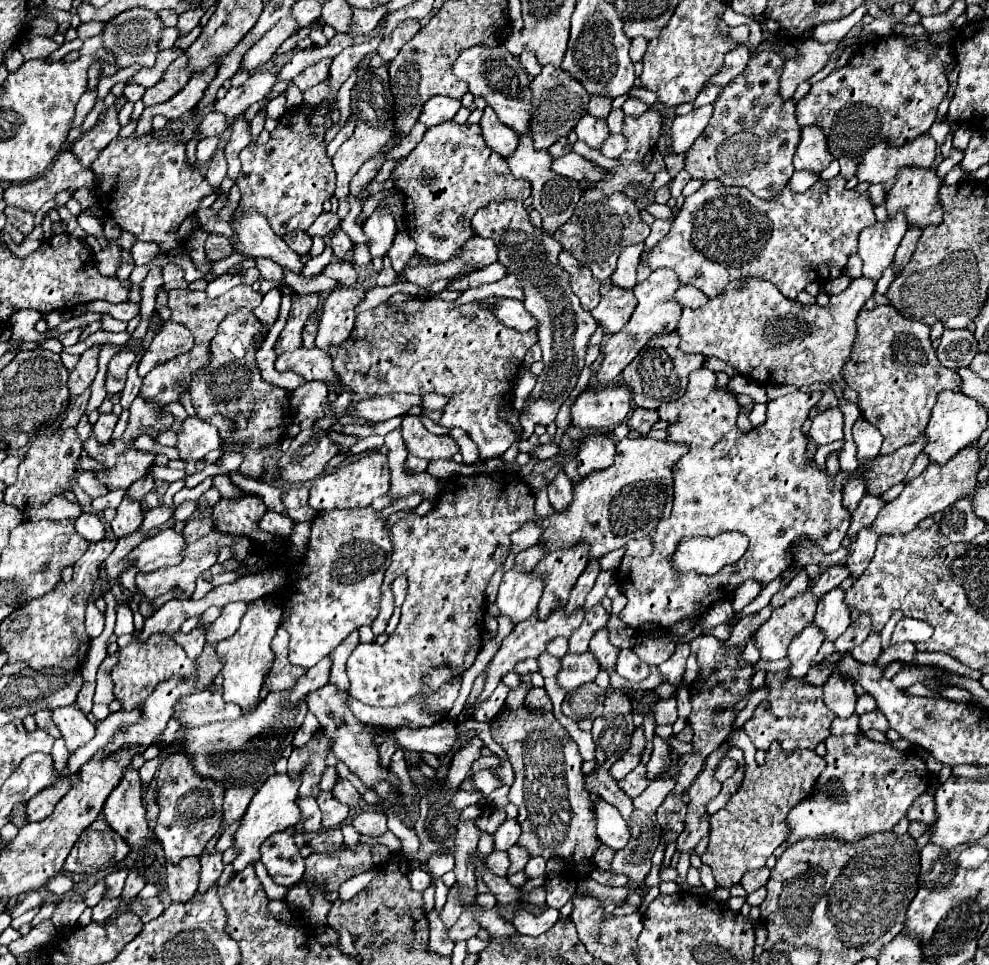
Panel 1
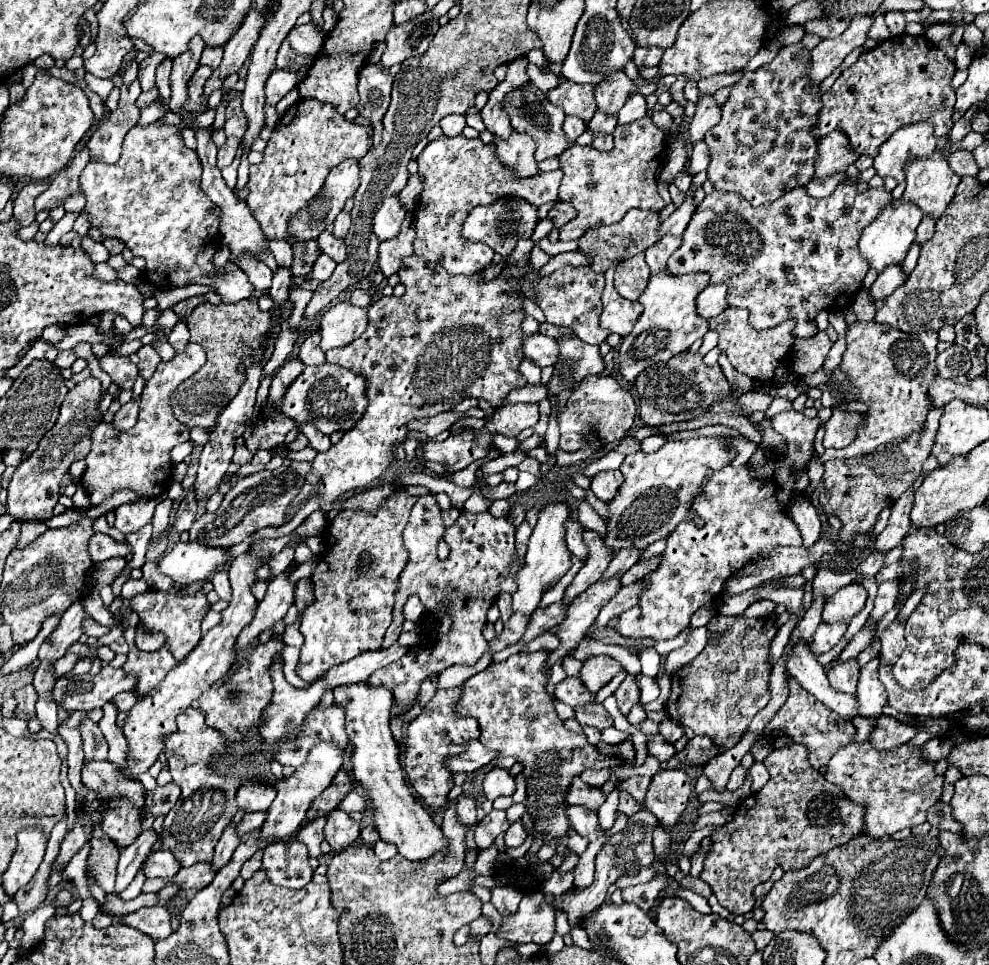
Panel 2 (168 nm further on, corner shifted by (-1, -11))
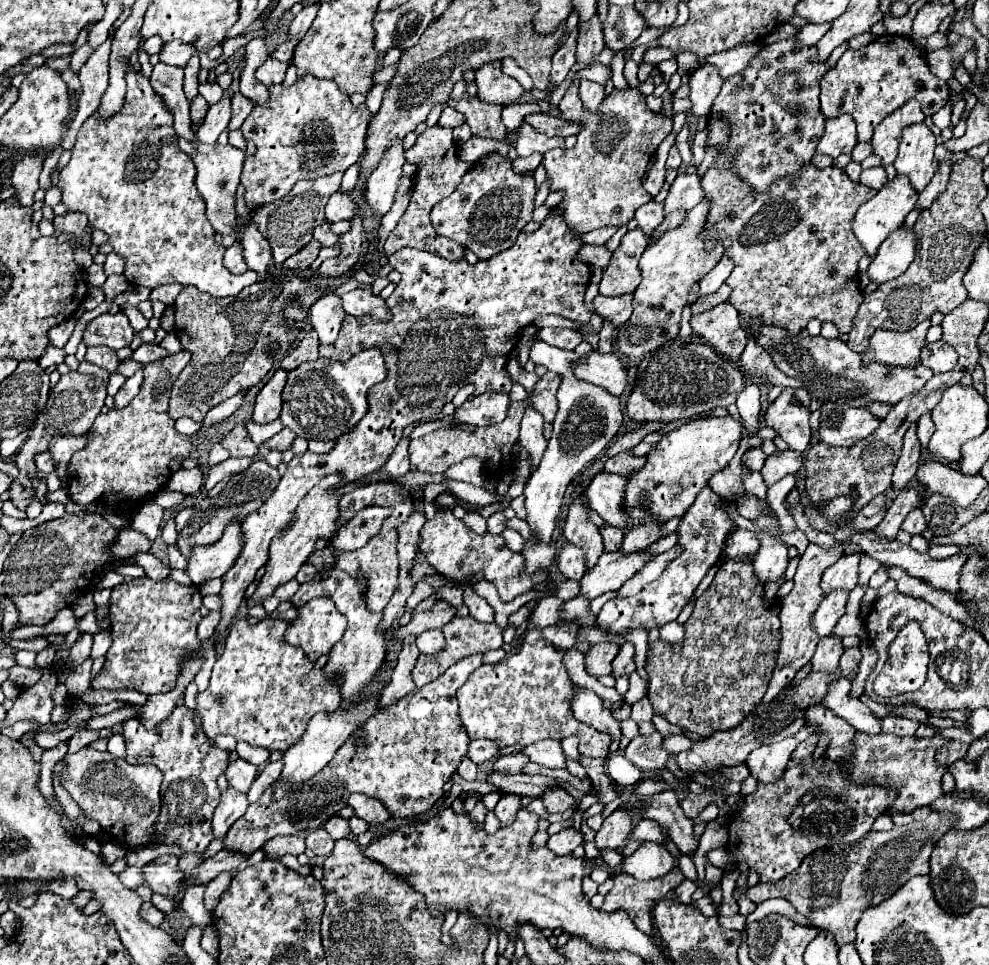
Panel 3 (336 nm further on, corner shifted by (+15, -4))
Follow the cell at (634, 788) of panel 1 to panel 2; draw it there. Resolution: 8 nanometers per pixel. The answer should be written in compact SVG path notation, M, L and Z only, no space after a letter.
M620 791L620 803L618 803L618 809L620 809L622 813L626 813L628 817L632 817L632 815L636 815L642 807L640 807L640 803L638 803L628 791Z

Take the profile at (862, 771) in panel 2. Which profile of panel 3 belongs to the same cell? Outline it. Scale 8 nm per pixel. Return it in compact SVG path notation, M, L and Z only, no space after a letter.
M864 732L856 734L856 752L852 760L840 762L844 770L850 772L856 782L878 782L882 786L898 788L898 798L888 814L902 812L912 814L912 810L920 806L932 804L936 798L944 796L942 776L948 772L946 766L936 762L936 750L940 750L948 740L940 734L934 738L916 738L916 736L894 736L894 734L878 734L864 736Z

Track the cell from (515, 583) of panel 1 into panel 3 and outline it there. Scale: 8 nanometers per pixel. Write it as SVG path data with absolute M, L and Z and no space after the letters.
M542 340L534 342L530 348L530 360L534 364L544 364L550 372L558 374L562 378L560 388L558 388L558 414L552 422L552 438L548 440L548 448L544 452L544 458L538 466L538 470L528 478L524 486L524 496L526 496L526 510L528 518L526 522L530 524L532 532L540 538L540 542L550 542L550 536L556 526L556 518L560 514L562 498L566 492L566 486L594 460L598 460L614 436L618 434L622 426L622 408L620 408L620 398L610 396L610 392L602 386L590 384L586 380L580 380L574 374L574 366L582 360L580 354L570 352L570 350L560 350L554 348Z

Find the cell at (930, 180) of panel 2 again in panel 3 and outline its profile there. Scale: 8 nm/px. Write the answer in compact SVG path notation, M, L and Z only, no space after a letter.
M924 122L904 128L900 152L894 166L900 174L908 174L910 184L918 192L922 192L928 186L928 182L938 170L934 148L936 148L936 138Z

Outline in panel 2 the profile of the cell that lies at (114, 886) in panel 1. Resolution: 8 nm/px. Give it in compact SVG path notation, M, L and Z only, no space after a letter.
M146 829L140 833L140 837L130 847L120 851L118 877L116 877L116 887L114 887L116 895L132 883L132 879L136 877L136 873L140 871L144 863L144 855L148 855L148 851L152 849L156 841L158 841L158 833L154 829Z

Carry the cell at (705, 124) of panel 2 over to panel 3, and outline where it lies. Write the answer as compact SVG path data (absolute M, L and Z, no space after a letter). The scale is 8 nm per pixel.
M702 64L690 74L690 100L694 116L708 116L714 98L722 88L722 78L718 68L712 64Z

